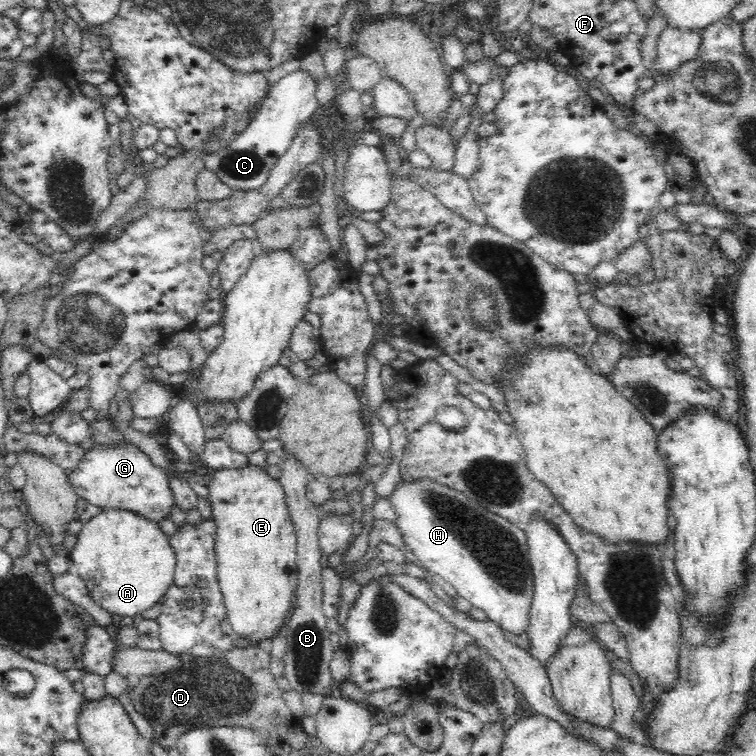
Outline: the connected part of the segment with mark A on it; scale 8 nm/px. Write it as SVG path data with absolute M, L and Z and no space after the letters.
M102 508L99 514L85 522L77 534L77 542L68 554L69 573L84 579L90 597L111 616L133 618L137 614L149 615L156 611L158 604L172 584L176 555L169 538L160 527L144 516L121 508Z

